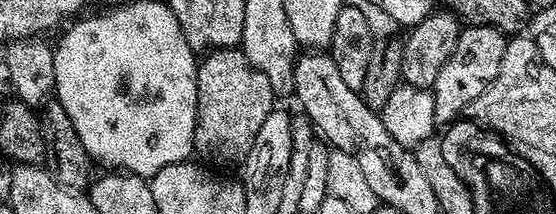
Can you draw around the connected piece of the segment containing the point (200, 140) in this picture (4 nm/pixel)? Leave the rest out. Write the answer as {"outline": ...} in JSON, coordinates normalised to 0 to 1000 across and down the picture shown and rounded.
{"outline":[[[397,220],[367,252],[354,341],[351,706],[367,748],[358,743],[387,790],[428,785],[448,734],[448,696],[455,696],[477,547],[496,514],[495,463],[498,435],[484,397],[484,369],[453,313],[435,229]]]}

